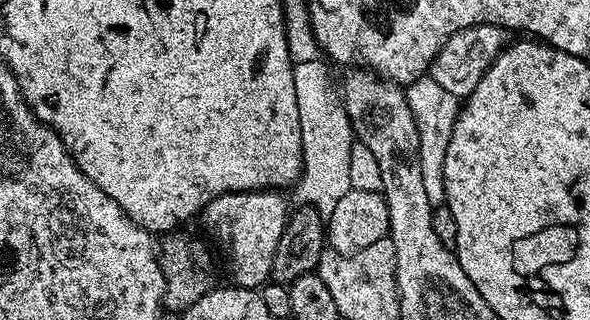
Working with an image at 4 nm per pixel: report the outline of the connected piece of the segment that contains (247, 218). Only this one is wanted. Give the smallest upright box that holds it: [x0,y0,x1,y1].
[204,191,288,289]

